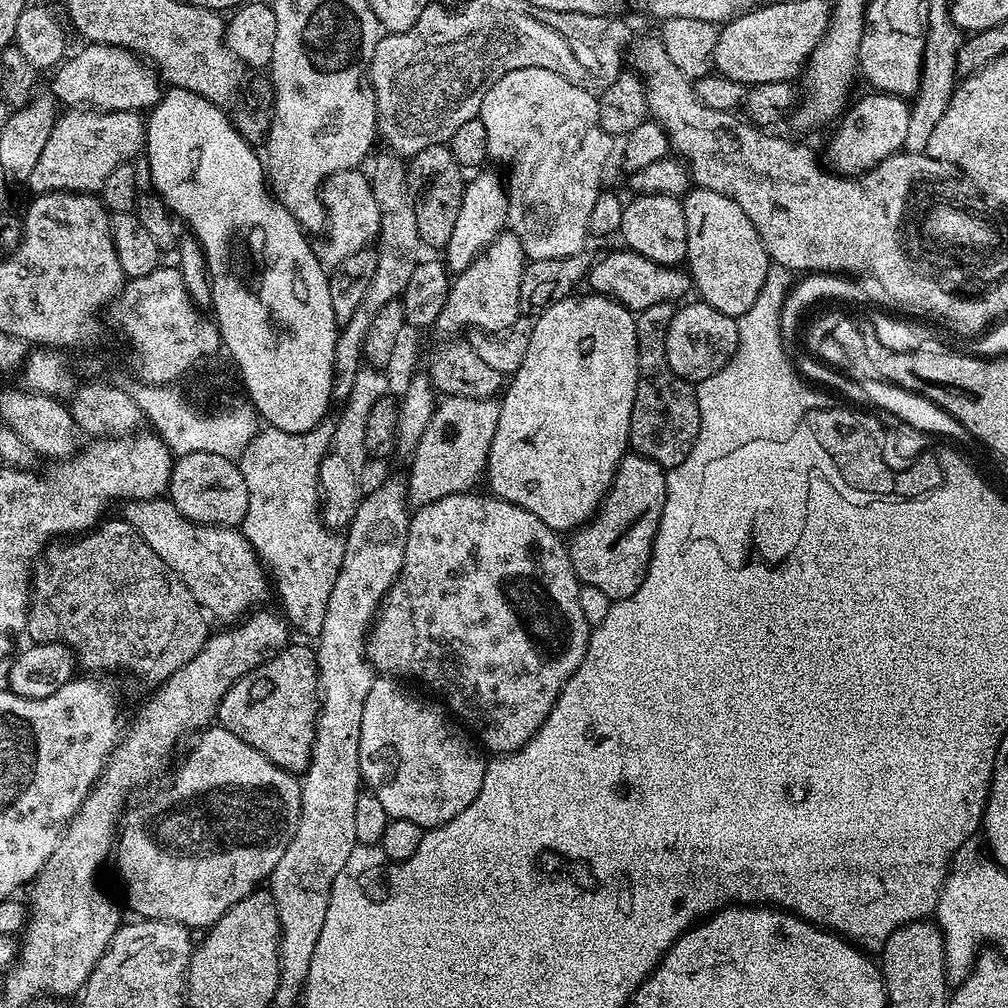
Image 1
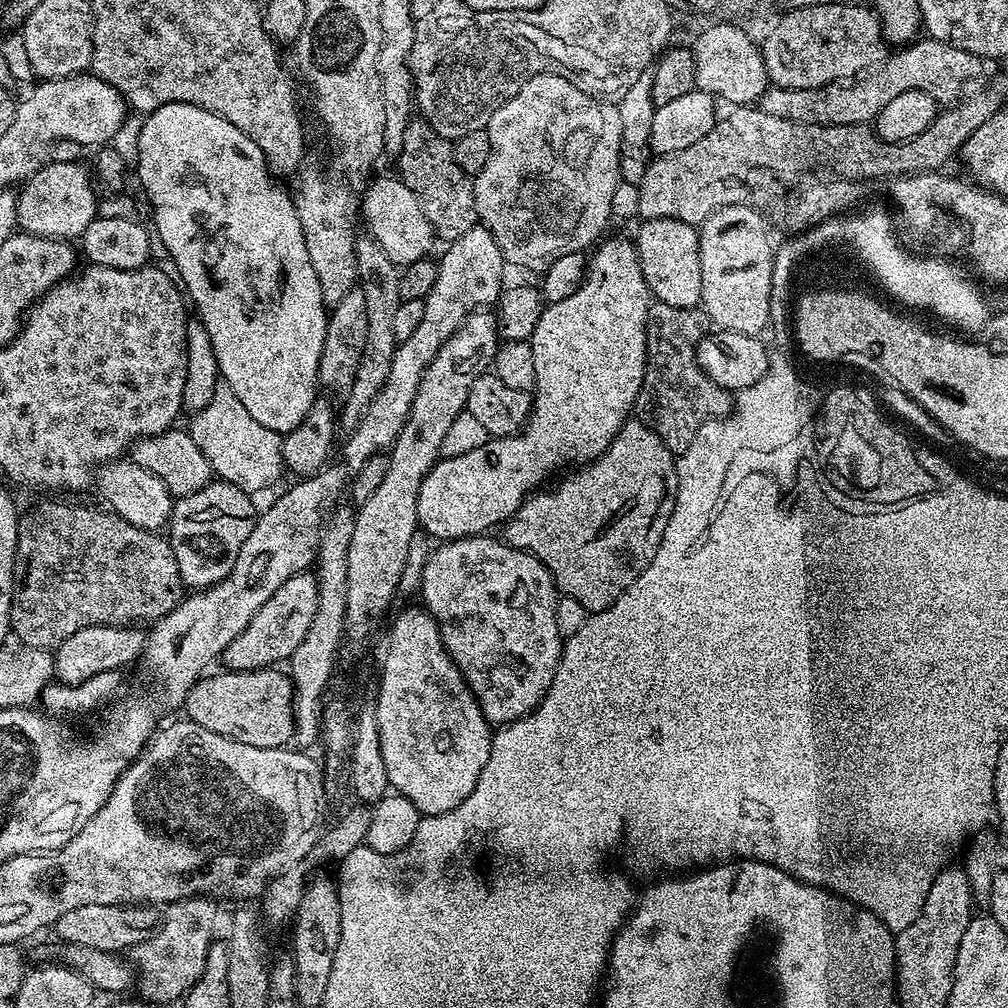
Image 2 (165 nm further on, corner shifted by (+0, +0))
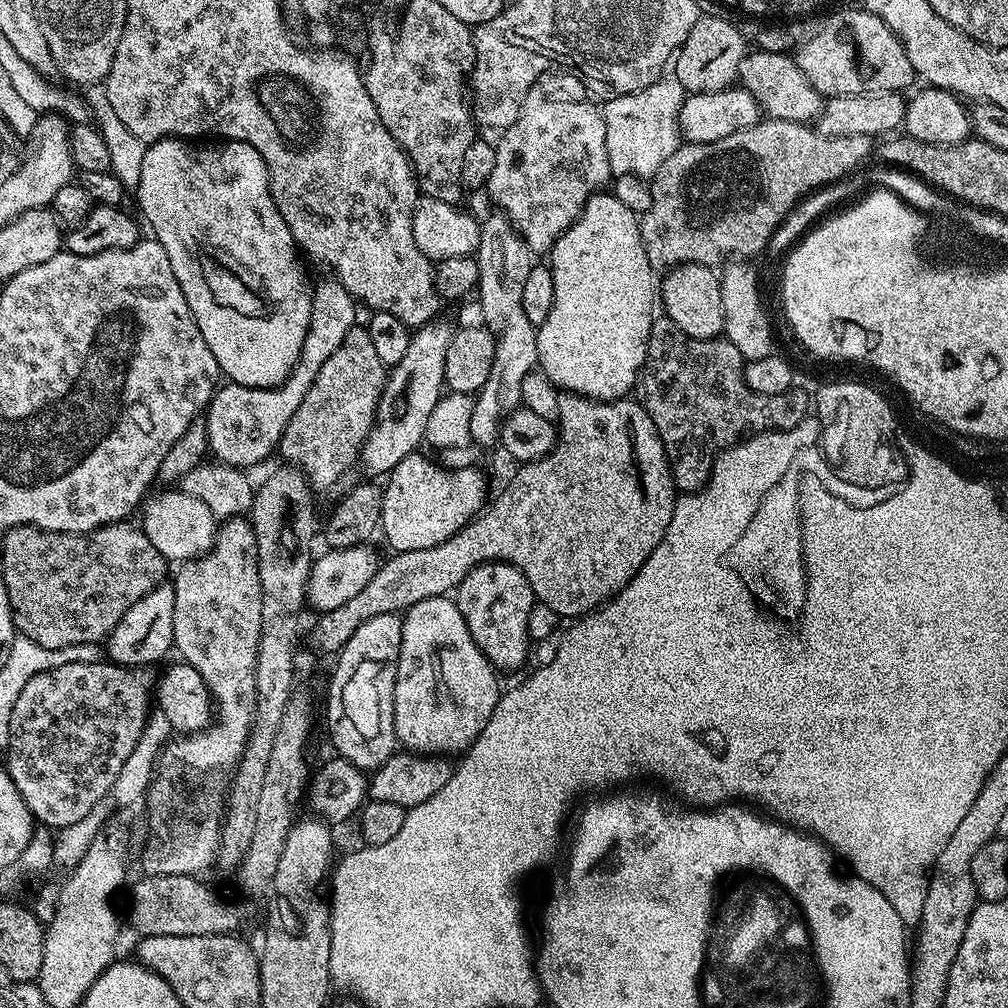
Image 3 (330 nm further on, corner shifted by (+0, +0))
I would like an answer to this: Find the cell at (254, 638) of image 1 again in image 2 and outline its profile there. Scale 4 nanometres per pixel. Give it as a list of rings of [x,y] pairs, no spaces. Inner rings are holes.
[[[311,571],[300,572],[294,578],[282,582],[278,591],[250,618],[250,626],[226,646],[222,664],[229,672],[249,672],[255,668],[271,668],[291,661],[294,650],[298,650],[310,622],[314,622],[314,610],[318,610],[318,586]]]

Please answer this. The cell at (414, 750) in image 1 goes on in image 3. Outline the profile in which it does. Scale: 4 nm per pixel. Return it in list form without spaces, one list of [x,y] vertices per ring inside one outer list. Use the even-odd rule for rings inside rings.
[[[451,595],[422,598],[422,602],[414,602],[414,606],[403,613],[400,625],[402,644],[398,650],[394,682],[394,730],[399,747],[418,752],[421,756],[445,758],[451,757],[451,752],[467,752],[478,734],[482,734],[482,726],[490,722],[490,714],[494,714],[494,706],[502,695],[502,687],[496,681],[497,669],[492,667],[486,654],[482,654],[470,638],[466,620]]]

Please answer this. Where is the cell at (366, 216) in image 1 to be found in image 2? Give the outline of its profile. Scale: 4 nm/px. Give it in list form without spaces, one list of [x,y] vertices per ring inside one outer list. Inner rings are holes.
[[[399,175],[380,176],[369,179],[362,197],[362,224],[367,235],[386,250],[390,262],[403,266],[410,262],[418,262],[429,255],[434,241],[434,233],[426,214],[422,214],[422,206],[418,198],[406,186]]]

